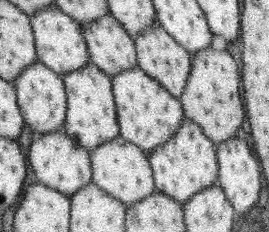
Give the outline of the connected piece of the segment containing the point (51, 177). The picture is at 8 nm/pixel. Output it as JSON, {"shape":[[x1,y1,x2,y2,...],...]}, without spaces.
{"shape":[[63,129,35,135,29,148,29,164,36,176,35,182,53,187,53,190,61,191,61,194,67,194,69,197,92,182,90,151,81,146,76,139,71,138]]}

